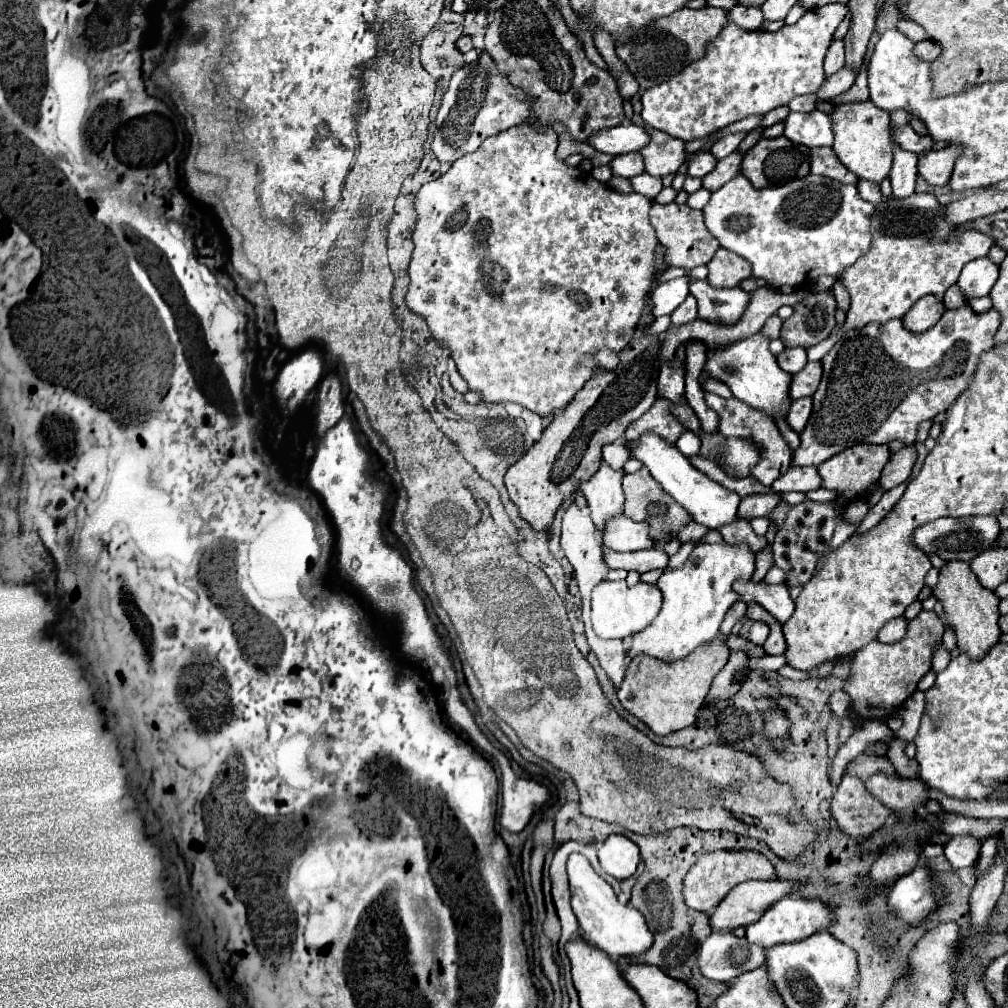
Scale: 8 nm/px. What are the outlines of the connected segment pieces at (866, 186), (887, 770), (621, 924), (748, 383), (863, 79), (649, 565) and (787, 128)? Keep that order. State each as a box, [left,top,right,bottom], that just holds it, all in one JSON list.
[[856,180,882,204],[846,756,894,780],[566,854,652,960],[704,332,792,418],[830,61,870,104],[604,548,668,572],[784,110,832,148]]

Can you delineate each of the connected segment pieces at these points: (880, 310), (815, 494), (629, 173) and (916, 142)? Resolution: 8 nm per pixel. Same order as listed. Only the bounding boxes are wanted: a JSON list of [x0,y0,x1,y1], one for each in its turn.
[[806,194,994,362],[805,488,837,502],[608,152,644,178],[890,124,934,154]]

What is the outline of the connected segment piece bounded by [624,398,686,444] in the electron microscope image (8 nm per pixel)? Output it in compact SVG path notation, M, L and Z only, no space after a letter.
M658 398L642 418L638 418L632 426L628 426L624 438L628 438L628 440L638 438L644 430L652 430L654 434L668 438L668 442L672 442L672 444L676 444L676 438L682 432L686 432L684 426L680 426L680 422L676 422L676 418L672 418L672 414L668 414L668 402L664 402L664 398Z

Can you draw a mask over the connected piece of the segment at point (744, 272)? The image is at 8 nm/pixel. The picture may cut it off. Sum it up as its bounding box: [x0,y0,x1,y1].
[708,250,752,288]

